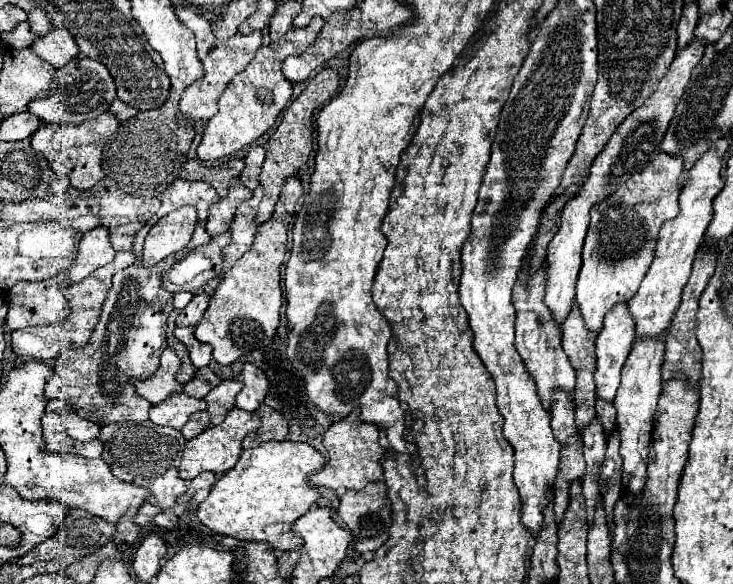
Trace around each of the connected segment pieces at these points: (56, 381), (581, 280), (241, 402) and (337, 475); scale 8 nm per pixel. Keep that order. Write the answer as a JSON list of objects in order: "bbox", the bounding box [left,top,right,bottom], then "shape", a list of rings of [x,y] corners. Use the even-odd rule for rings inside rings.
[{"bbox":[46,224,172,426],"shape":[[[148,224],[136,234],[138,262],[112,278],[112,288],[102,306],[102,318],[84,348],[66,350],[56,358],[56,372],[46,382],[46,398],[68,400],[76,414],[106,426],[112,422],[148,420],[150,402],[134,392],[130,376],[150,376],[166,348],[166,318],[172,312],[172,294],[162,288],[162,270],[144,268],[140,262]]]},{"bbox":[576,152,682,332],"shape":[[[660,152],[658,158],[634,178],[628,178],[610,198],[592,208],[590,228],[582,252],[582,268],[576,284],[576,302],[580,304],[586,326],[600,332],[606,312],[618,302],[628,302],[638,290],[646,270],[654,260],[658,230],[666,220],[678,216],[682,156]]]},{"bbox":[236,364,270,412],"shape":[[[244,364],[242,378],[244,378],[244,388],[238,394],[238,398],[236,398],[236,406],[240,410],[254,412],[264,402],[264,398],[268,394],[268,386],[270,386],[268,378],[254,364]]]},{"bbox":[310,410,384,490],"shape":[[[352,410],[348,416],[332,422],[332,426],[324,432],[324,448],[328,452],[328,462],[322,470],[310,476],[314,486],[326,486],[332,490],[338,488],[352,488],[362,490],[368,482],[382,478],[382,464],[380,458],[384,454],[384,446],[380,446],[378,426],[360,420],[360,410]]]}]

